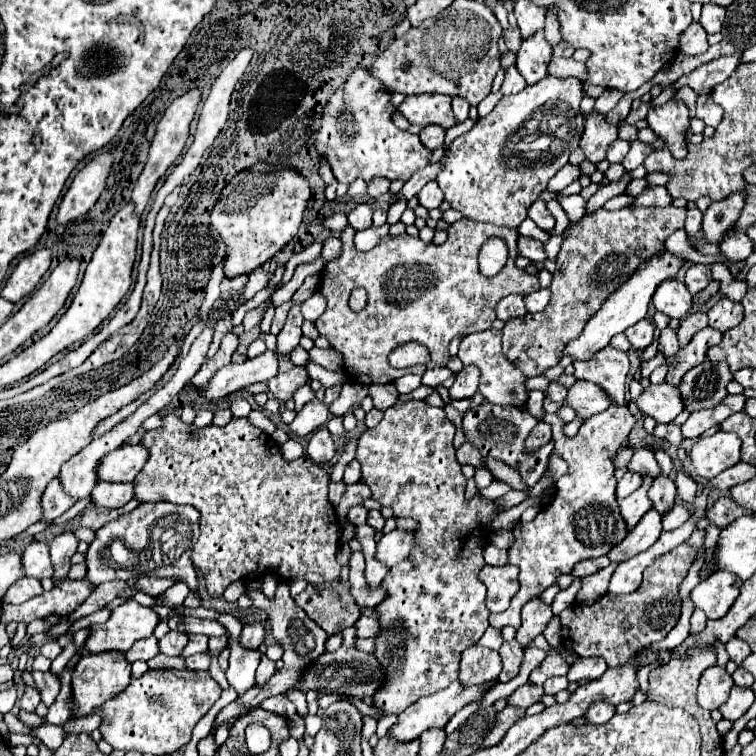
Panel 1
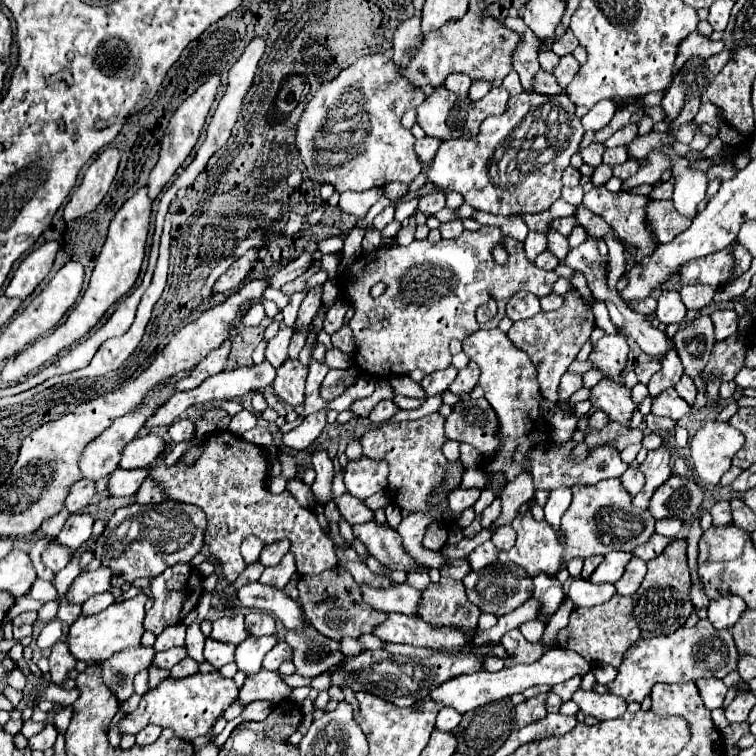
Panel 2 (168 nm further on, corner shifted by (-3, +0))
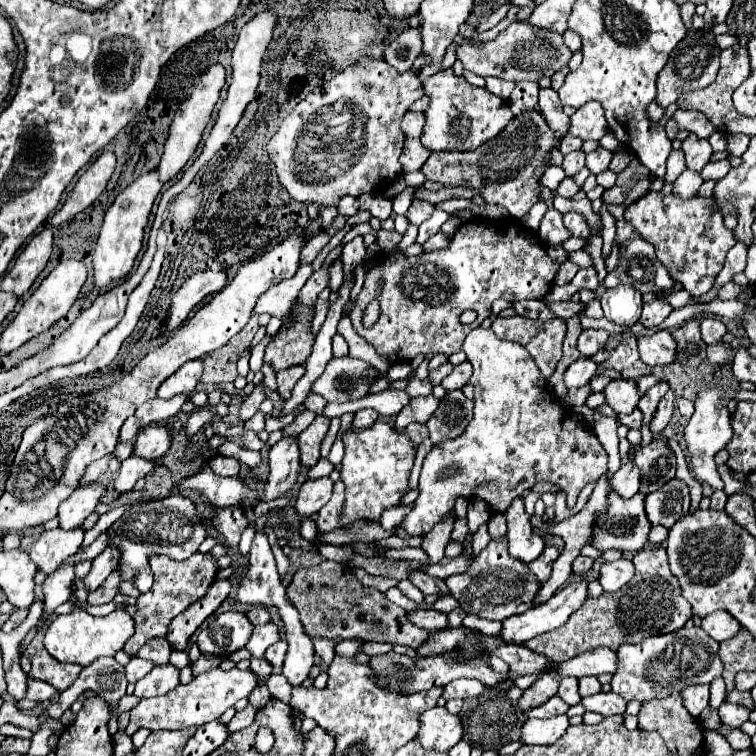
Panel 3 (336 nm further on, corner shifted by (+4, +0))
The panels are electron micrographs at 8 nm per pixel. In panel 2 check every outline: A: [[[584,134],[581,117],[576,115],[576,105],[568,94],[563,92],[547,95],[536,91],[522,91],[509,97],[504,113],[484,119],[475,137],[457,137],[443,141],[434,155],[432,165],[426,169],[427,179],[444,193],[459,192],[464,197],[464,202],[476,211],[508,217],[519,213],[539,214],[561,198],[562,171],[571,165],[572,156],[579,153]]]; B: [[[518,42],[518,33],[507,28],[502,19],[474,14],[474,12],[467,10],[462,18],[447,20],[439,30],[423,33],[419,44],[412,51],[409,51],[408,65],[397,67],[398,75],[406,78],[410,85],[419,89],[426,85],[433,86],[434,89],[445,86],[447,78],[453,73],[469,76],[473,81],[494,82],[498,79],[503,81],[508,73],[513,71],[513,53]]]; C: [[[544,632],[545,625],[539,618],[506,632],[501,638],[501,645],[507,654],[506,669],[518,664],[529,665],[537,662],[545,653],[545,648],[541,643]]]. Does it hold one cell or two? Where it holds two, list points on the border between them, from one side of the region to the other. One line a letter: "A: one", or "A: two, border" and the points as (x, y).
A: one
B: one
C: two, border (519, 628), (519, 631), (529, 641), (540, 641)

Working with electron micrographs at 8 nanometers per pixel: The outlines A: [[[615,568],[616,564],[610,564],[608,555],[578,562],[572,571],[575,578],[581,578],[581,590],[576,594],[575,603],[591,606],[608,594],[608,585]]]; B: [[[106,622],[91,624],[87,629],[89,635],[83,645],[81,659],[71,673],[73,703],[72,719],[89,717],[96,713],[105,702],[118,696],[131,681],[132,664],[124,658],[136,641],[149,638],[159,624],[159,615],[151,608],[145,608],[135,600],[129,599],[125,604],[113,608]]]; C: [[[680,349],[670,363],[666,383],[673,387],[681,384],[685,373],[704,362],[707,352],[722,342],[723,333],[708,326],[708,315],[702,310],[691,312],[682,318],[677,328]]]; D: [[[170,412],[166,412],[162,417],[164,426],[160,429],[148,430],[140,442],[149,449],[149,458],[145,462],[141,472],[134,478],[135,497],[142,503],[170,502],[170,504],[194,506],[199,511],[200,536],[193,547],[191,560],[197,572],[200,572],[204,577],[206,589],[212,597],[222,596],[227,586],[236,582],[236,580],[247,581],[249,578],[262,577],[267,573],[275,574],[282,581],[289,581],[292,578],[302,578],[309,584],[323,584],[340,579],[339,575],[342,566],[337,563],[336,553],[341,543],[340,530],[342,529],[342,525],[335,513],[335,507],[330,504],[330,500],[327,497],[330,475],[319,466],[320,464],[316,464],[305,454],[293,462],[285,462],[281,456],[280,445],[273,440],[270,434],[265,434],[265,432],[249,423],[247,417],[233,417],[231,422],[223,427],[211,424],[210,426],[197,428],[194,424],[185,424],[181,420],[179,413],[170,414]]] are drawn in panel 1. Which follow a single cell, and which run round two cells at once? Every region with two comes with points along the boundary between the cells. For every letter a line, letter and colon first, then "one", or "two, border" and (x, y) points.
A: two, border (610, 565), (595, 573), (581, 578)
B: two, border (83, 651), (99, 653), (116, 650), (123, 653)
C: two, border (707, 326), (700, 329), (689, 340), (687, 345), (680, 347)
D: one

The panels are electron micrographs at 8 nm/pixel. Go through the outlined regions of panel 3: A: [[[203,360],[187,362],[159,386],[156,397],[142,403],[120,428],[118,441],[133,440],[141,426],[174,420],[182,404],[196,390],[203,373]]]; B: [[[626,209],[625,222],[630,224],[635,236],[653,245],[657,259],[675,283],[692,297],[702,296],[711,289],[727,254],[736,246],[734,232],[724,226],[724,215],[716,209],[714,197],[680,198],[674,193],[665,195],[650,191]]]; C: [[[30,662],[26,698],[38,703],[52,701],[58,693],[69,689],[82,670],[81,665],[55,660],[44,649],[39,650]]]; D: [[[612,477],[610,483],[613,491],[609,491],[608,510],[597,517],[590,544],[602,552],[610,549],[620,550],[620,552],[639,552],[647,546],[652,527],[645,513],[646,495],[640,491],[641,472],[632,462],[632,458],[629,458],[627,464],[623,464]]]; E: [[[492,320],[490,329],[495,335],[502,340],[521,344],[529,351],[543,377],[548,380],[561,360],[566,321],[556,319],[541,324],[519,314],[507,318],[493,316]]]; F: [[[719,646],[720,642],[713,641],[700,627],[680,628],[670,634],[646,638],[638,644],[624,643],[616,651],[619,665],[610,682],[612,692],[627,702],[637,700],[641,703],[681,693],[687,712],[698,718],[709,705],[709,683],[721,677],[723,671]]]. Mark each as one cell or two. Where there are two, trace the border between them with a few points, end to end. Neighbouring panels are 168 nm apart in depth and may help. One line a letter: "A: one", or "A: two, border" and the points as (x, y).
A: two, border (156, 397), (170, 398), (181, 395), (188, 398)
B: one
C: two, border (28, 677), (46, 681), (58, 692)
D: two, border (613, 491), (625, 498), (640, 491)
E: one
F: two, border (708, 685), (706, 683), (687, 685), (679, 692)

